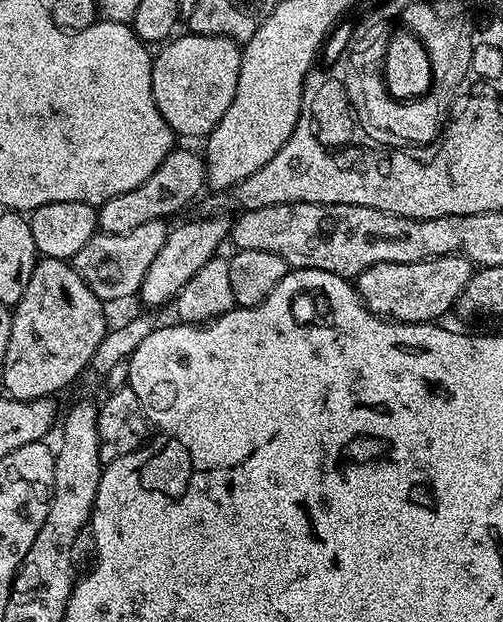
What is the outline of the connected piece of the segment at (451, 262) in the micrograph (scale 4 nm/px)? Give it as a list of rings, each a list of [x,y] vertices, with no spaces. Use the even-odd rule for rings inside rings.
[[[444,255],[416,263],[376,263],[356,278],[356,288],[367,309],[383,318],[399,323],[434,323],[453,310],[458,296],[468,287],[468,279],[476,272],[467,257]]]

